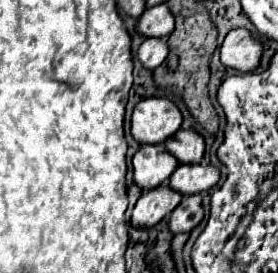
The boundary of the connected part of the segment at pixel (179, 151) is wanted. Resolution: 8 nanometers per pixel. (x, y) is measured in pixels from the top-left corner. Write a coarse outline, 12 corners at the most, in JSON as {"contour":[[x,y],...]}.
{"contour":[[180,129],[164,141],[178,163],[200,163],[204,139]]}

